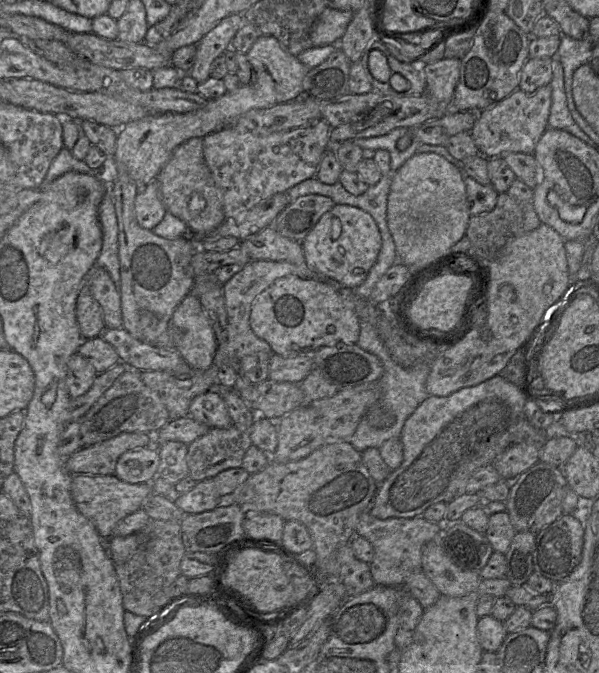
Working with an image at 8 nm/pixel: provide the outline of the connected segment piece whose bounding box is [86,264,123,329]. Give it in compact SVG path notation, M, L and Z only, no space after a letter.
M96 264L90 270L86 282L102 308L106 327L112 329L122 328L120 292L117 290L109 273Z

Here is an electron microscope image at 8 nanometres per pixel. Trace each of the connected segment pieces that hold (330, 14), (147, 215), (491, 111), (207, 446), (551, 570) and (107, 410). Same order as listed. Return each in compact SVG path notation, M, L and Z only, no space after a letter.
M327 7L316 19L310 33L313 47L337 45L353 18L350 10Z
M156 180L139 189L134 201L134 211L138 225L144 229L151 230L162 221L167 209Z
M545 85L533 93L517 89L505 99L480 112L470 131L474 143L484 157L503 157L507 153L533 154L548 127L551 109L551 86Z
M231 425L212 428L188 445L186 461L189 477L196 482L212 479L231 468L241 468L252 442L249 432Z
M563 514L536 533L534 572L554 582L563 580L581 561L583 543L583 524L570 514Z
M128 369L125 371L121 376L119 376L115 382L112 384L112 386L105 391L105 393L93 404L93 406L89 409L89 411L80 418L80 432L82 437L82 442L84 444L84 447L92 446L96 443L108 440L110 438L113 438L121 433L131 433L131 432L141 432L141 433L147 433L154 435L160 428L165 426L169 421L172 419L170 418L170 415L168 413L168 410L162 400L160 399L159 395L151 390L149 387L147 387L142 380L140 379L138 371L145 371L145 370L136 370L136 369Z

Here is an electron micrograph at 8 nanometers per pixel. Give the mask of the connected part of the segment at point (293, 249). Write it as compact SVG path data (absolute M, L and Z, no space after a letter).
M272 227L241 240L239 245L250 260L285 261L306 265L300 242L286 238Z

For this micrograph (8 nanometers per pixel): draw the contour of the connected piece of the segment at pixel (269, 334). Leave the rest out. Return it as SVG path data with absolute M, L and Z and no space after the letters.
M289 275L276 280L252 303L250 327L266 341L274 354L292 358L312 355L324 346L354 345L360 336L360 320L327 279L303 279Z

